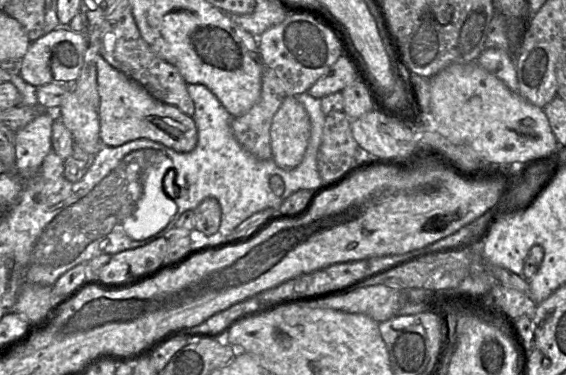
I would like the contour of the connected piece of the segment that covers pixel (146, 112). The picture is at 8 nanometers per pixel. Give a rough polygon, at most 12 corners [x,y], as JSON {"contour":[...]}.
{"contour":[[96,57],[100,144],[192,151],[192,117]]}

